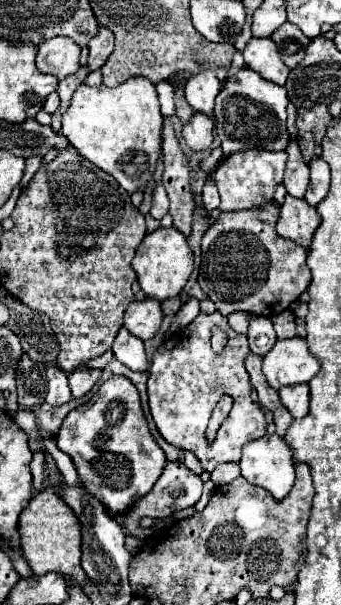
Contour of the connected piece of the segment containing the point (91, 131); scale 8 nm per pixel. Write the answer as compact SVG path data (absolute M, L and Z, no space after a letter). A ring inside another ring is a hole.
M135 77L113 89L81 85L63 113L61 133L85 159L113 175L127 193L145 193L161 157L161 125L155 85L145 77Z

